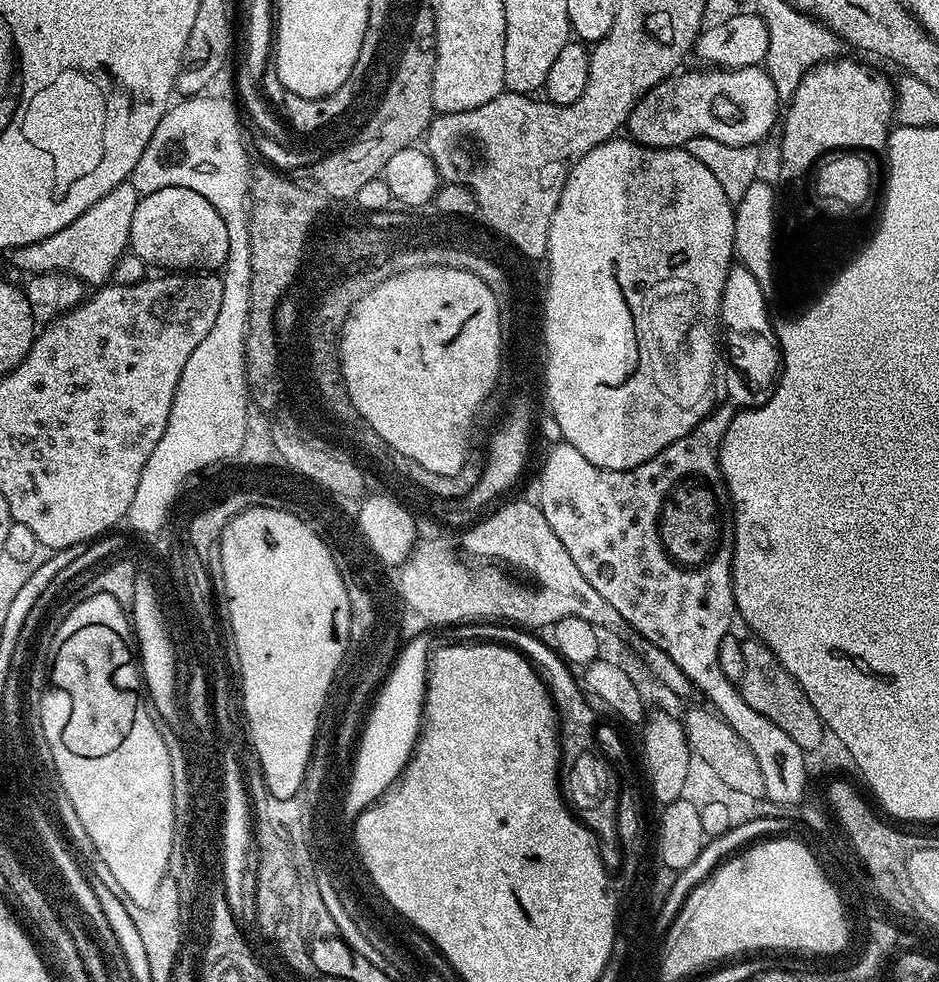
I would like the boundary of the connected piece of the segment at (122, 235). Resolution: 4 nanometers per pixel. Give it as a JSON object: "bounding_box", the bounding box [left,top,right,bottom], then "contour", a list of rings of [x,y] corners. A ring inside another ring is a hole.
{"bounding_box":[11,182,140,286],"contour":[[[131,182],[114,186],[114,190],[106,194],[106,198],[98,198],[98,202],[94,202],[94,206],[86,210],[86,214],[74,218],[74,222],[58,230],[58,234],[42,238],[40,244],[11,249],[13,266],[21,268],[25,274],[71,273],[88,286],[109,283],[116,260],[129,251],[130,221],[134,219],[134,210],[140,198],[140,193],[134,190]]]}

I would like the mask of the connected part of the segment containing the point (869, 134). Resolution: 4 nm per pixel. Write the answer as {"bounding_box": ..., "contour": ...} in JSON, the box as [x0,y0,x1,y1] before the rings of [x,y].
{"bounding_box":[779,59,896,176],"contour":[[[844,59],[820,61],[804,73],[792,91],[779,129],[779,174],[796,176],[808,165],[808,161],[820,158],[833,145],[862,144],[875,150],[888,144],[896,110],[893,81],[888,81],[878,69],[860,60]]]}

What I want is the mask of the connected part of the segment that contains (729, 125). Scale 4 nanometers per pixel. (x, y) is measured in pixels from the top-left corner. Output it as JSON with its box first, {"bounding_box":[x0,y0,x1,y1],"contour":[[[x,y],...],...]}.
{"bounding_box":[627,66,782,148],"contour":[[[704,66],[701,69],[701,72],[681,71],[679,74],[673,74],[658,86],[654,86],[654,90],[647,92],[628,116],[627,135],[636,143],[644,144],[648,148],[678,148],[688,145],[690,138],[699,136],[714,138],[714,142],[722,142],[726,146],[747,148],[759,145],[758,142],[763,136],[771,134],[772,127],[774,127],[774,132],[778,117],[782,112],[782,98],[770,74],[763,67],[713,68]]]}

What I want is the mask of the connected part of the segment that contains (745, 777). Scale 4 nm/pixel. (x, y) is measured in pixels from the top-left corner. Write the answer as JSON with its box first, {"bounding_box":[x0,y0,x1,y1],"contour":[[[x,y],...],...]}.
{"bounding_box":[682,708,766,801],"contour":[[[692,708],[682,716],[684,733],[688,736],[693,756],[702,758],[731,789],[748,794],[755,801],[765,799],[766,781],[762,778],[762,766],[758,766],[754,750],[750,750],[750,746],[746,746],[740,735],[715,711],[705,708]]]}

